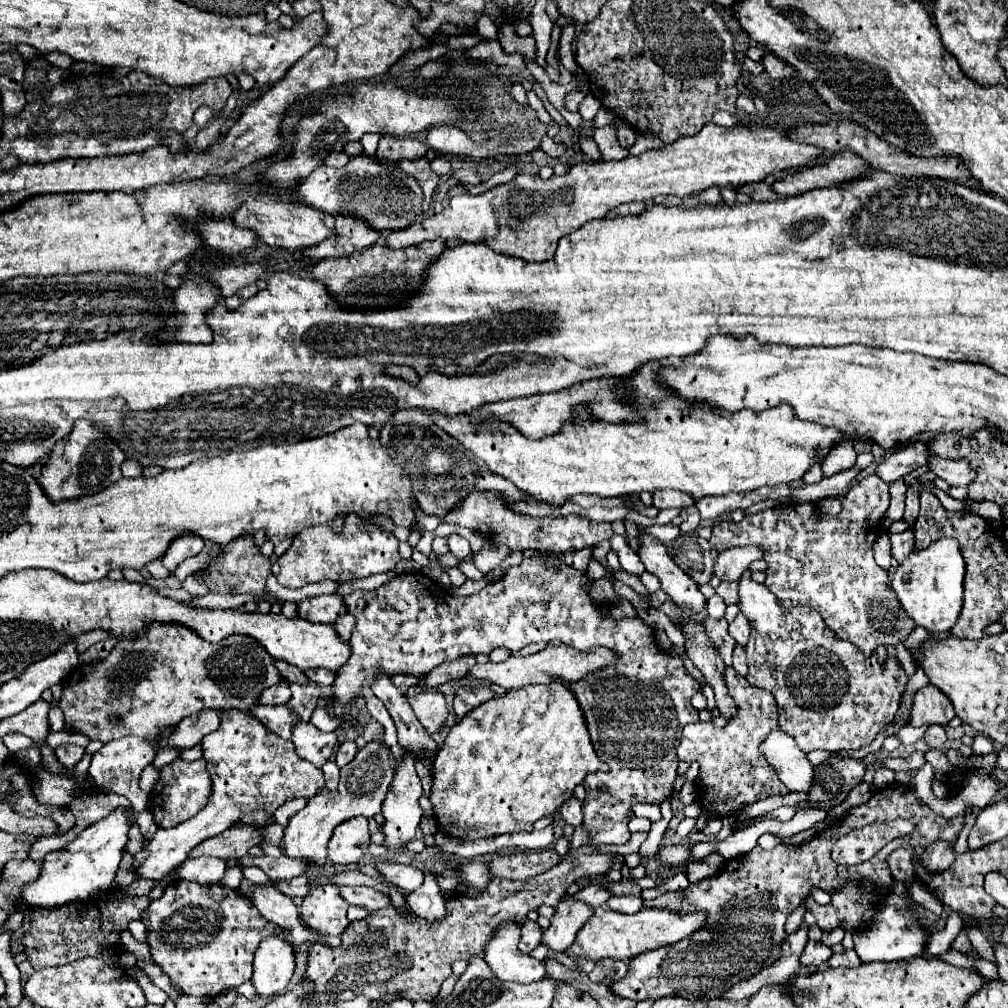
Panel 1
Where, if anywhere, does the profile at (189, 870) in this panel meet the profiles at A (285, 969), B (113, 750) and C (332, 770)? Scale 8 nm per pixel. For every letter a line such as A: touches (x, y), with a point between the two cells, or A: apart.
A: apart
B: apart
C: apart

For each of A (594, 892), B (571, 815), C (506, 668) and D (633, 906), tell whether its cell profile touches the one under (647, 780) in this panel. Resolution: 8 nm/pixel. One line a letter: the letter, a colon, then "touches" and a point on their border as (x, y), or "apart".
A: apart
B: touches (582, 813)
C: touches (593, 648)
D: apart

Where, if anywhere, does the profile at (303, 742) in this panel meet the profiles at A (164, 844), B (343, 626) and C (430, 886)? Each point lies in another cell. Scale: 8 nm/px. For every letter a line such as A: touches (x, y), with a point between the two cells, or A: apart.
A: touches (302, 757)
B: apart
C: apart

